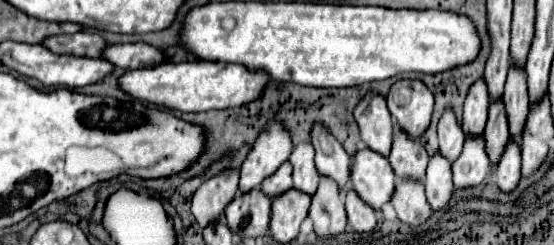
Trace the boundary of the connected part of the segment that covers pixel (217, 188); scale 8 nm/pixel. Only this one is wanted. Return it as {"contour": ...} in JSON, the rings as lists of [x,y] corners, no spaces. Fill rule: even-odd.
{"contour":[[[238,171],[216,175],[200,185],[192,199],[192,213],[200,227],[220,223],[226,205],[238,193]]]}

